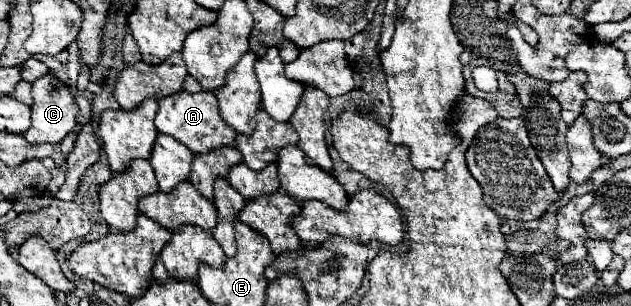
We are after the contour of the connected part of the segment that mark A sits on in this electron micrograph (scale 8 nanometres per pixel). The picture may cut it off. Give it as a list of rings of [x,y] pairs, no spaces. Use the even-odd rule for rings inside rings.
[[[181,89],[181,93],[161,97],[157,103],[159,103],[159,111],[155,117],[157,131],[175,137],[193,153],[207,153],[211,149],[217,149],[221,145],[231,145],[235,141],[237,131],[221,119],[219,105],[217,105],[217,99],[213,93],[207,93],[207,91],[187,93]]]

